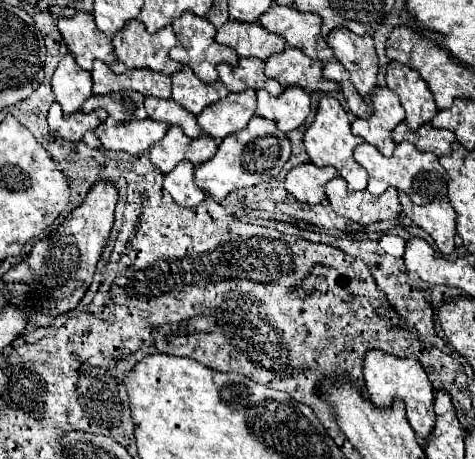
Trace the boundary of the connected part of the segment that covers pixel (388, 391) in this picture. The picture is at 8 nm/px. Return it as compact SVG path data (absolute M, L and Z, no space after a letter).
M368 351L364 357L364 379L366 379L366 389L370 395L370 401L380 407L380 409L388 409L394 399L402 399L406 405L406 415L408 421L412 425L412 429L416 431L420 441L426 441L436 425L436 415L434 415L434 387L426 375L426 371L422 369L422 365L414 359L400 359L394 357L390 353L384 351Z

